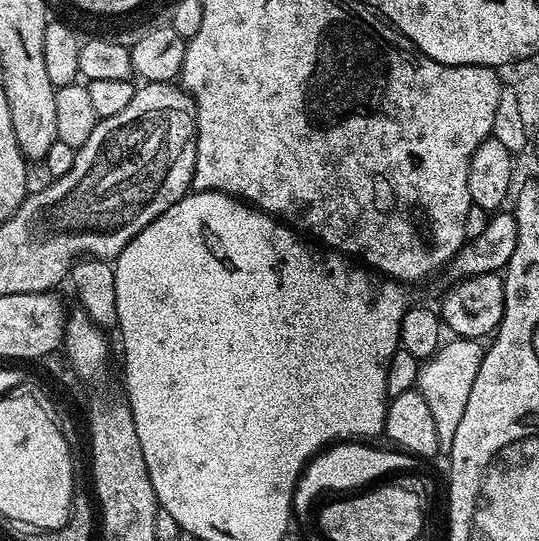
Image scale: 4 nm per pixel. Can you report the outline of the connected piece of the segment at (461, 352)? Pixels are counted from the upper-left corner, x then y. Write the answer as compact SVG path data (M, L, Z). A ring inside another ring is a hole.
M464 337L452 338L449 341L445 341L435 355L421 365L417 380L417 389L426 398L430 414L433 415L439 450L444 456L453 445L455 431L458 430L459 421L463 417L463 411L466 410L470 389L477 378L485 349L481 341Z

